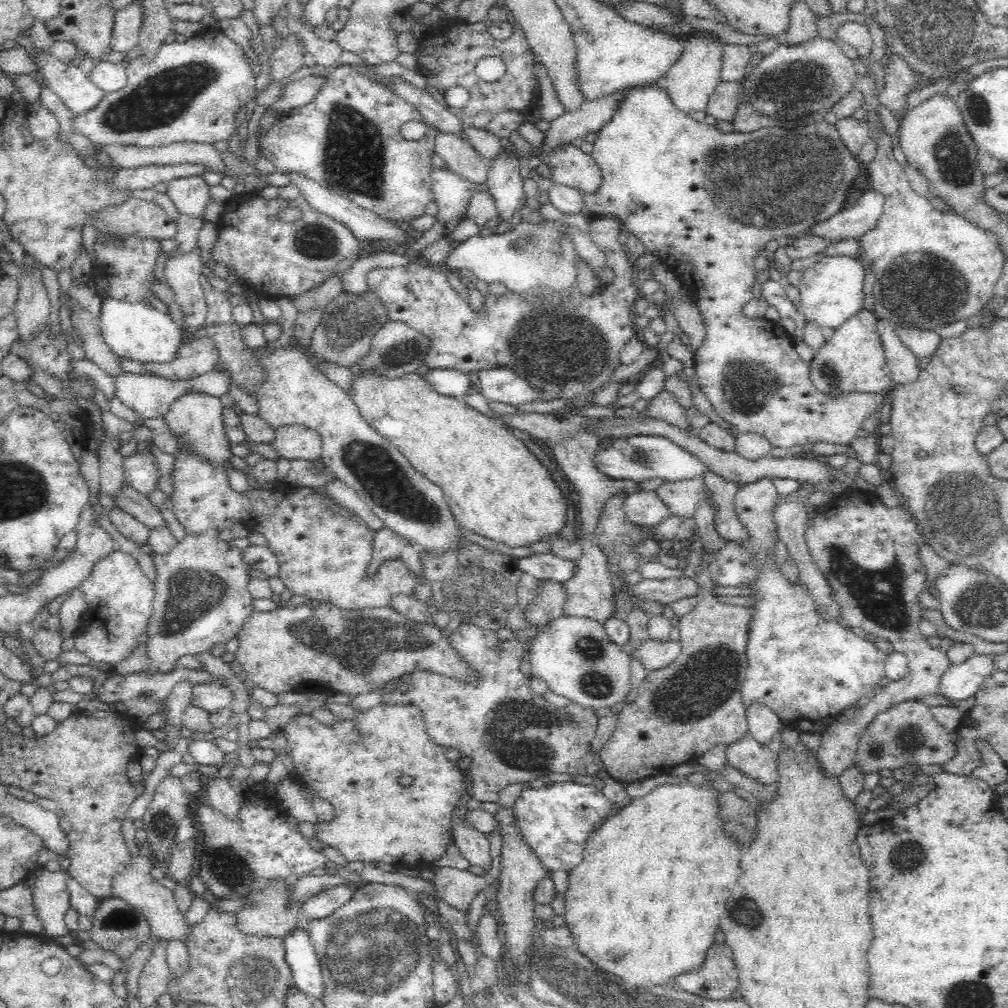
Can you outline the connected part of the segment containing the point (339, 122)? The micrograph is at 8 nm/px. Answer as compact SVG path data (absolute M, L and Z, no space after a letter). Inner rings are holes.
M353 64L336 65L325 80L324 86L309 104L280 114L270 130L259 138L261 153L275 166L276 171L297 172L318 181L328 190L349 198L354 204L378 216L399 223L422 216L427 204L433 200L432 156L438 129L398 94L356 71ZM410 121L418 121L426 126L427 131L419 140L407 140L400 134L400 126Z

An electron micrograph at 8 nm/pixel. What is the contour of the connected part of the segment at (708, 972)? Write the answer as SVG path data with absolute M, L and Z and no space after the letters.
M714 942L706 952L703 964L691 972L678 974L676 980L670 979L671 985L710 1000L730 998L730 994L739 990L739 971L733 958L732 950L726 944Z

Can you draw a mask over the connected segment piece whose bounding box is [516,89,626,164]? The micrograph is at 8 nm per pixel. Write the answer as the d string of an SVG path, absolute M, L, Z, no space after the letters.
M622 89L613 95L606 95L600 98L598 102L586 100L582 106L574 112L564 112L558 118L550 121L550 127L544 134L542 146L535 148L530 146L527 156L518 155L518 159L524 162L532 157L538 157L543 160L546 155L549 155L556 147L562 145L570 145L570 142L575 138L582 138L586 134L597 133L602 125L610 120L610 116L614 114L614 108L621 102L621 95L624 95L626 90Z

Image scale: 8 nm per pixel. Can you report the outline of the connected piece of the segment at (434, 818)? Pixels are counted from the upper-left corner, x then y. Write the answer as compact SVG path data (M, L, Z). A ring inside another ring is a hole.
M376 705L373 707L368 712L357 714L354 720L341 720L342 722L338 722L331 727L316 721L310 715L292 719L290 723L286 724L283 728L287 736L287 747L285 750L292 757L294 763L294 770L290 778L300 785L302 794L304 794L302 790L314 790L320 798L327 800L334 807L334 818L330 822L318 820L314 824L315 833L324 844L336 848L338 854L346 862L360 860L360 862L369 864L371 861L376 861L386 862L386 864L404 864L404 866L424 868L424 862L432 863L435 860L438 861L444 854L446 846L454 841L453 830L451 829L452 815L454 809L461 803L461 796L464 794L464 789L462 789L463 771L452 760L446 758L445 751L441 745L430 740L430 737L426 734L424 720L418 708L412 705ZM404 774L414 778L410 786L401 786L398 784L398 778L404 776Z

